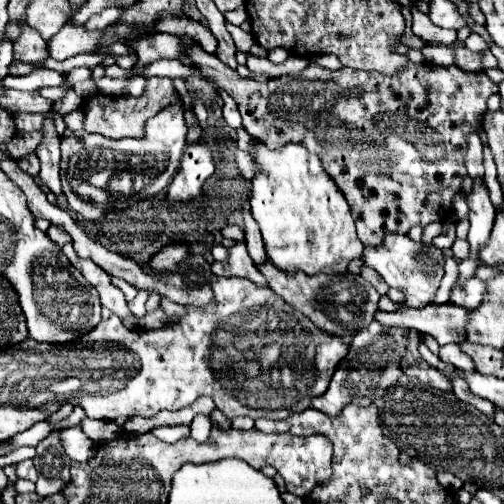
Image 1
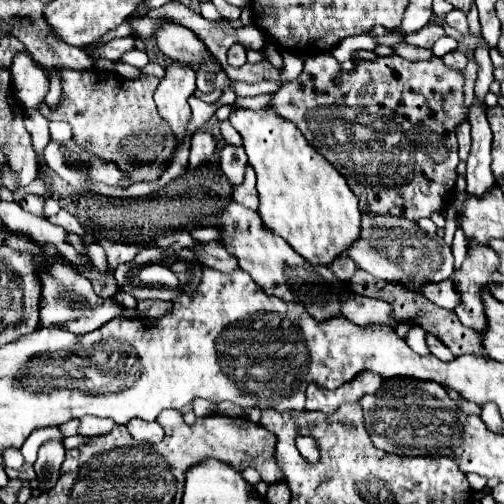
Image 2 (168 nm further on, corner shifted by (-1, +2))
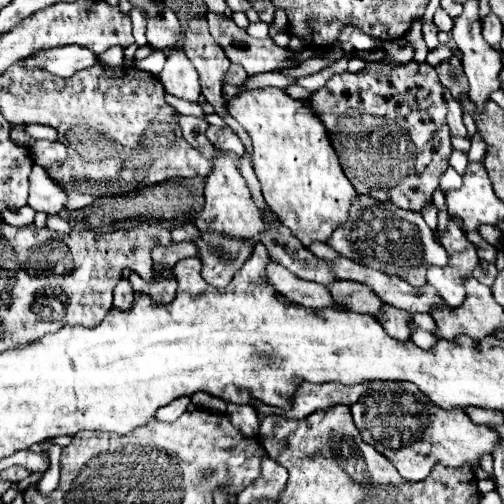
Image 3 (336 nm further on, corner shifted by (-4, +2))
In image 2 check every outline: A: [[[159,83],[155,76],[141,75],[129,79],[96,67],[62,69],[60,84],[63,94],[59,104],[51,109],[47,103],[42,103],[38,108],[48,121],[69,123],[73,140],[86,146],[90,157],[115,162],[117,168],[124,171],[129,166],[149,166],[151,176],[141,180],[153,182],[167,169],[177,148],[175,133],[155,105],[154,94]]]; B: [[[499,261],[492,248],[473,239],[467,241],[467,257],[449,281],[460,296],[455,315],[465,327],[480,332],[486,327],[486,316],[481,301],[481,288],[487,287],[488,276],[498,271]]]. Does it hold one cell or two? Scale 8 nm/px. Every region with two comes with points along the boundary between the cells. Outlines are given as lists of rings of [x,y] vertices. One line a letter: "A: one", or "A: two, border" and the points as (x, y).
A: one
B: one

